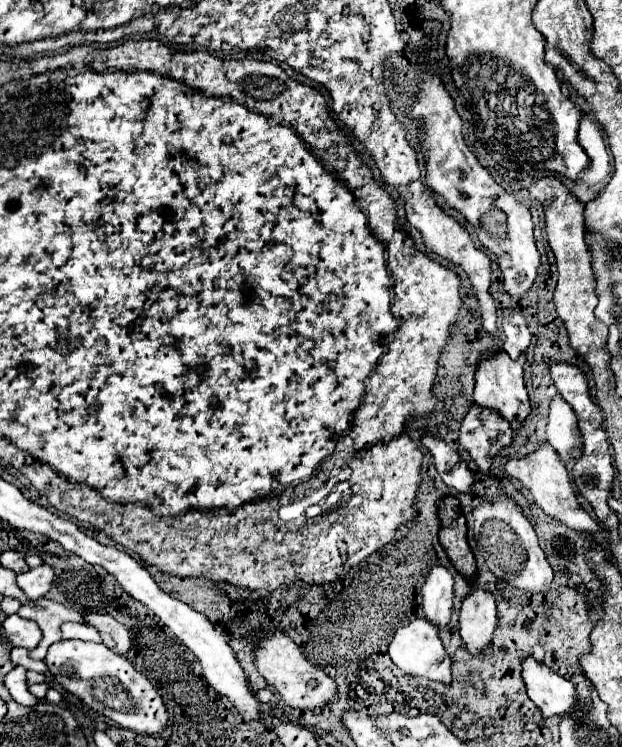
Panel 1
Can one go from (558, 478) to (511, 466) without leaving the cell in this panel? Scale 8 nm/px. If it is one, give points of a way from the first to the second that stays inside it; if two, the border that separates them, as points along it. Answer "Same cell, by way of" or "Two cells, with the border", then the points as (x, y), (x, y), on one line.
Same cell, by way of (535, 471)

